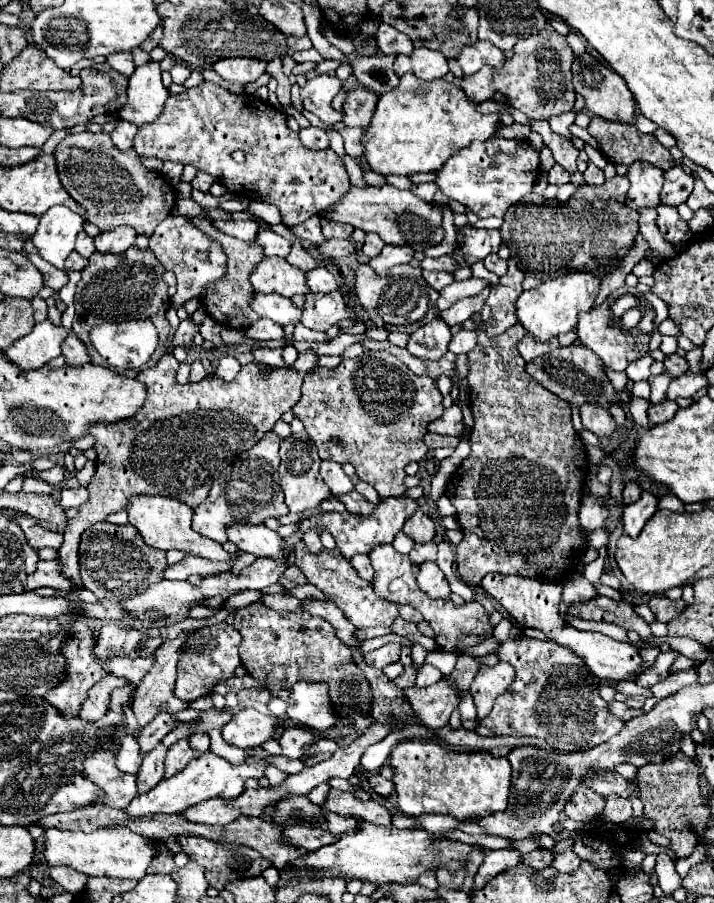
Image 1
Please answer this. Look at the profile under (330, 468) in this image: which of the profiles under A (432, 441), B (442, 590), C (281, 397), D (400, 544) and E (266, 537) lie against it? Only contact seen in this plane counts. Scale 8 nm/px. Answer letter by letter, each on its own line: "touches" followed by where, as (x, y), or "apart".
A: apart
B: apart
C: apart
D: apart
E: apart

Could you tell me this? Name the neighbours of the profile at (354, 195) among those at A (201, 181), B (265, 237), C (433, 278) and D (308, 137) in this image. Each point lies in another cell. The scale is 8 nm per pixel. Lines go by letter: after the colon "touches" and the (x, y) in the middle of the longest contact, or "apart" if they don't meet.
A: apart
B: apart
C: apart
D: apart

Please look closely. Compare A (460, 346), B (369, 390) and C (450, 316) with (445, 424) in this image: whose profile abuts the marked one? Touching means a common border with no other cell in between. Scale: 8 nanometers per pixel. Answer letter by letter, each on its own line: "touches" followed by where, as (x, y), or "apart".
A: apart
B: touches (435, 419)
C: apart

